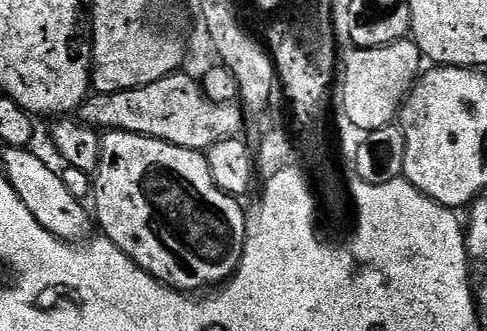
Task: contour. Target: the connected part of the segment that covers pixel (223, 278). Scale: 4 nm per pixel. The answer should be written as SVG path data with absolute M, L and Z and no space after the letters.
M106 131L101 136L101 167L95 173L95 198L97 196L97 212L95 208L95 220L102 228L104 235L117 247L123 249L143 271L151 274L169 288L175 288L182 294L197 294L200 288L209 288L212 284L221 286L236 272L241 255L245 249L245 233L247 231L247 212L241 209L242 201L235 196L229 196L219 186L215 186L215 178L211 178L209 169L209 157L205 152L196 152L183 146L168 144L162 140L156 140L150 136L140 136L130 132Z

